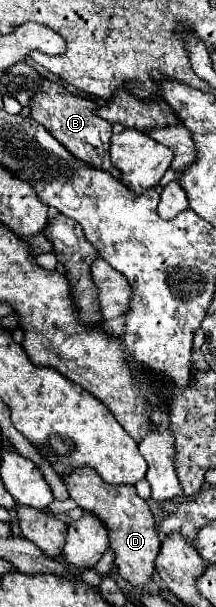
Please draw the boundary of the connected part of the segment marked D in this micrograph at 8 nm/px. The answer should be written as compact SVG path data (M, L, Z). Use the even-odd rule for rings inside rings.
M88 466L72 470L72 474L62 478L62 482L66 484L70 498L82 510L94 512L96 518L100 518L102 524L106 526L110 548L116 554L114 562L116 562L118 574L132 584L150 582L152 574L154 574L154 560L160 550L160 538L154 530L154 516L152 516L146 500L142 500L138 496L136 488L130 484L120 484L120 486L104 484L102 478Z

